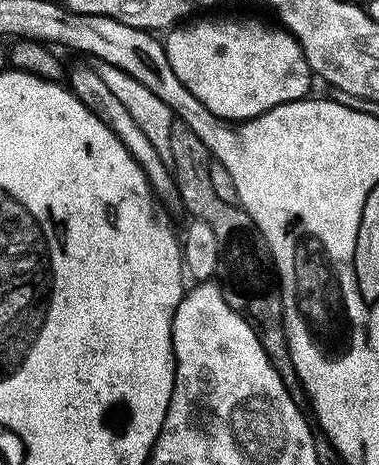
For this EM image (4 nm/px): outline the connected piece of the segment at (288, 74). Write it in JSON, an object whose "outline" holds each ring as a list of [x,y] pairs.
{"outline":[[[196,20],[189,22],[194,24],[174,27],[164,37],[165,56],[179,82],[183,82],[183,86],[199,98],[207,110],[214,112],[218,120],[254,120],[279,106],[294,104],[310,95],[309,87],[315,83],[315,77],[309,69],[305,51],[288,32],[280,27],[268,28],[257,20]]]}

